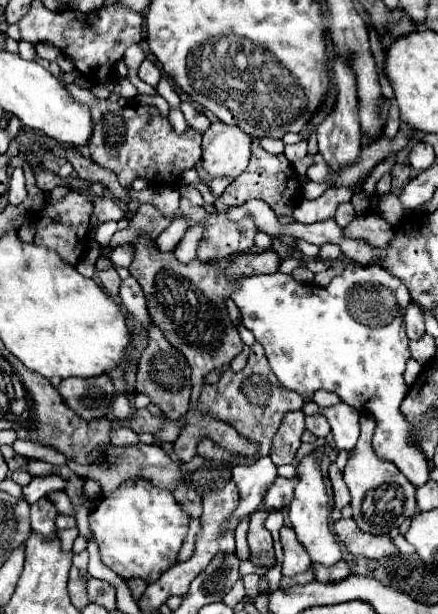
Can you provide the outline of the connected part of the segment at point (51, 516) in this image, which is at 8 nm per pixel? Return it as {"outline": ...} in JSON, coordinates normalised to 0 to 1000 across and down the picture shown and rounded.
{"outline":[[[103,809],[89,813],[84,819],[75,819],[71,822],[71,862],[75,862],[75,868],[121,875],[130,865],[126,842],[130,842],[130,829],[121,826],[116,816],[103,816]]]}

